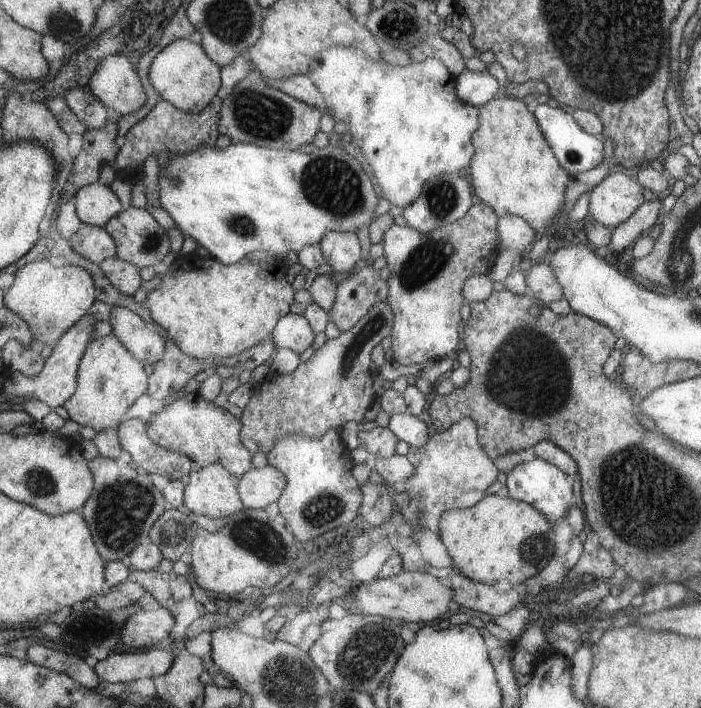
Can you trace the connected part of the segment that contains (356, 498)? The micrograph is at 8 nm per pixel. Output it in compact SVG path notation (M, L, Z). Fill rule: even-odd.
M329 429L323 436L316 439L284 432L281 439L272 446L269 452L266 452L268 464L279 469L286 478L283 492L276 500L278 516L286 522L289 530L293 531L298 542L304 546L307 546L315 536L325 534L325 532L333 530L333 528L337 528L357 516L361 492L359 492L359 488L351 476L353 464L351 464L347 454L349 454L349 450L343 446L343 442L339 440L339 434L335 432L335 429Z

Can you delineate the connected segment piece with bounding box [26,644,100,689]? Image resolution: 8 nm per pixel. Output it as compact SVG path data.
M35 644L26 648L27 661L54 670L76 680L83 688L95 689L100 680L85 662L75 654L67 654Z

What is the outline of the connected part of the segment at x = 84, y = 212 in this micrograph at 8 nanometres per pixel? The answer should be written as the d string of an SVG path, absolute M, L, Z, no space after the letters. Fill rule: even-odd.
M91 183L82 186L73 196L75 214L81 223L103 227L122 207L108 186Z

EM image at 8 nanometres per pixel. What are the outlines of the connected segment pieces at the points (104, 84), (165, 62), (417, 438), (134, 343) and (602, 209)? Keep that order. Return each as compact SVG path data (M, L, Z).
M125 56L103 57L90 74L86 89L121 116L135 113L147 100L135 66Z
M177 39L157 53L148 70L148 79L163 101L188 113L198 113L215 97L219 88L219 68L205 54L201 45L188 39Z
M395 413L390 415L387 428L398 440L403 440L409 447L423 446L429 438L427 426L419 416Z
M110 306L109 321L111 333L115 335L139 362L157 362L164 349L164 340L152 331L144 320L128 308Z
M613 167L602 180L589 191L588 212L591 221L612 229L623 222L643 204L642 186L634 177L625 175Z

